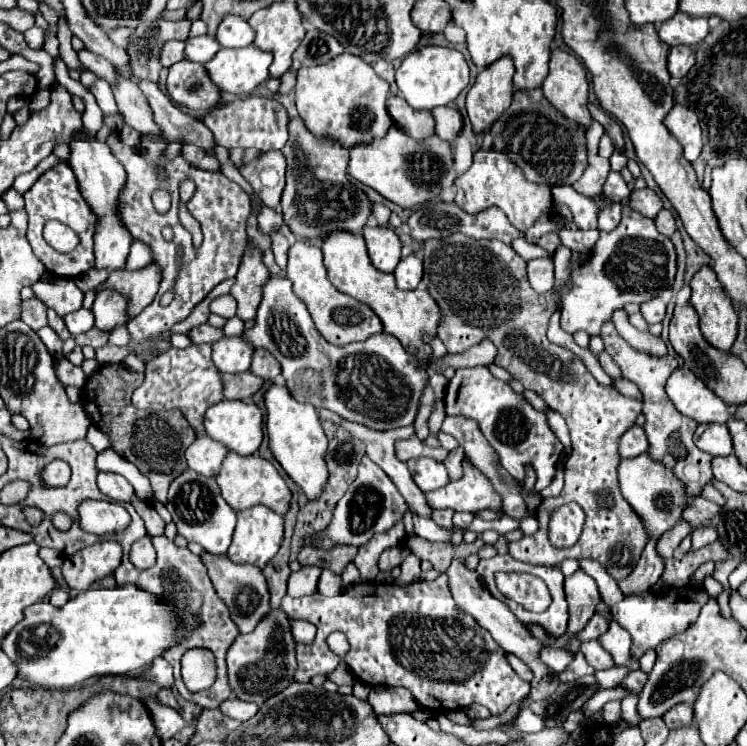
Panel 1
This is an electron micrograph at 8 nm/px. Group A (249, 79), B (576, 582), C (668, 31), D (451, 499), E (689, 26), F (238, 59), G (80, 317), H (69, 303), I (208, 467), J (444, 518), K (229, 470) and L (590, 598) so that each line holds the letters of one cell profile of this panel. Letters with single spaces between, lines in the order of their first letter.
A F
B L
C E
D
G
H
I
J
K

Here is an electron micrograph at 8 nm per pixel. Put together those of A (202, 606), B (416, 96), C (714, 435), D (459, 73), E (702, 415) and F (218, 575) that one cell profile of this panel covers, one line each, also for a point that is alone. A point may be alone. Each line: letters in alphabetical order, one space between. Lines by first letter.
A
B D
C
E
F

